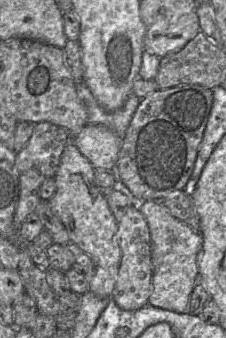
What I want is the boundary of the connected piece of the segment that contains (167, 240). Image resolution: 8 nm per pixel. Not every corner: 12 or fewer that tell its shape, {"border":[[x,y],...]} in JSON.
{"border":[[154,200],[149,305],[189,313],[202,236]]}

